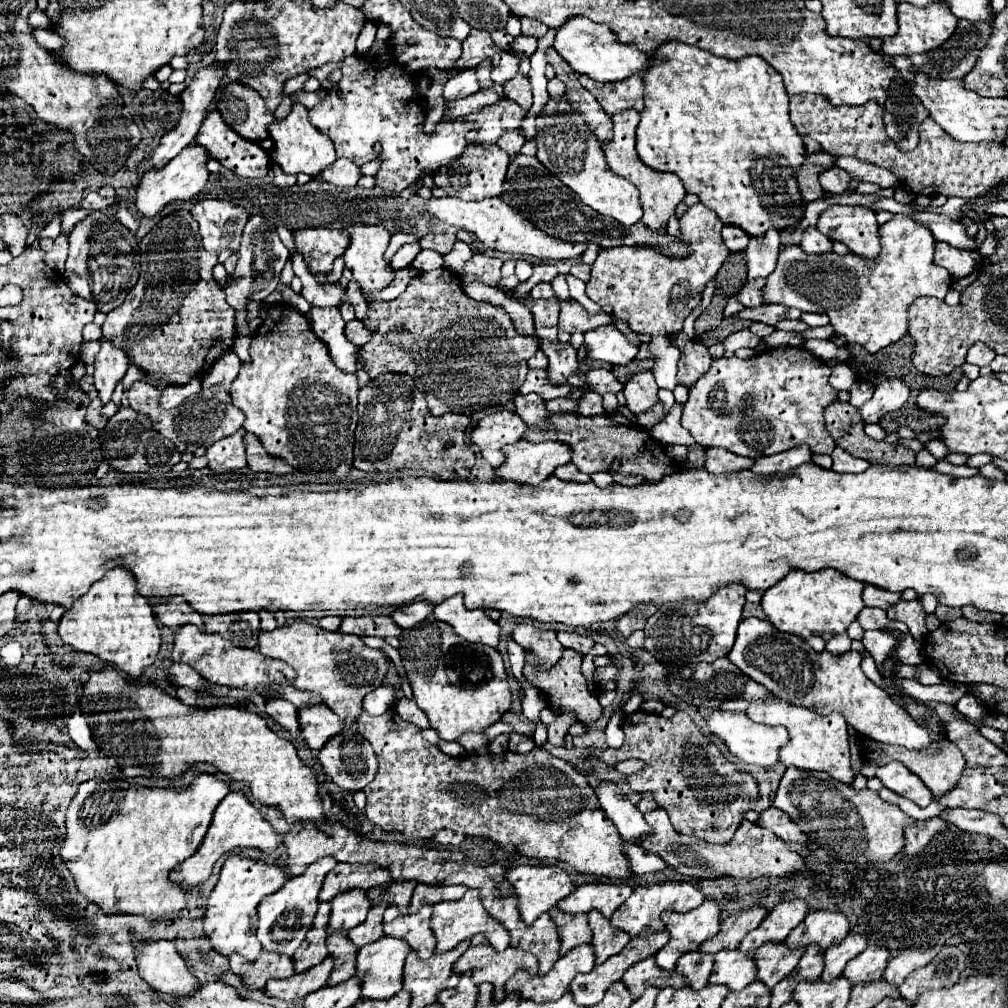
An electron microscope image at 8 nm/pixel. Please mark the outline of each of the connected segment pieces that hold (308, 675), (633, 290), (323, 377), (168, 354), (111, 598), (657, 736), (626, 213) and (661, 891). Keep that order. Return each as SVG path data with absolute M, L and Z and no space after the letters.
M294 620L288 626L280 626L272 632L262 630L258 636L258 652L280 658L296 670L296 678L290 682L298 690L314 692L322 696L324 704L342 720L356 720L362 708L362 698L382 684L386 668L386 656L380 650L368 648L354 634L328 632L306 620Z
M690 216L680 218L680 240L690 246L686 258L668 258L646 246L602 248L592 264L592 278L586 294L600 306L610 306L612 314L626 320L638 334L674 336L682 330L684 318L700 306L706 284L716 276L724 258L730 254L720 236L720 218L702 218L694 222Z
M278 302L268 308L262 326L252 336L250 362L242 362L230 386L230 396L234 406L246 414L244 428L256 434L272 456L284 458L302 472L332 468L344 476L352 468L354 430L358 424L358 378L354 372L344 372L332 362L328 346L314 334L308 318L290 304Z
M176 210L164 216L140 242L140 278L124 302L106 314L106 322L102 324L104 338L126 350L132 364L154 378L164 378L168 384L184 384L192 376L202 376L218 356L232 348L236 336L234 310L224 298L224 288L212 276L216 264L218 256L204 250L198 224L188 210Z
M124 566L106 570L104 578L94 582L92 588L64 612L58 634L72 650L92 652L132 678L138 678L142 670L156 660L160 648L160 630L150 600L138 592L134 574Z
M638 710L624 718L622 728L626 734L624 746L620 750L592 750L592 758L598 758L610 766L624 762L626 758L644 760L646 768L628 776L630 790L652 792L658 806L668 810L678 832L694 834L708 842L728 842L734 832L718 830L736 828L738 822L742 822L742 814L750 810L750 800L758 796L756 782L754 786L744 782L744 774L724 758L718 746L708 740L682 710L678 710L672 718Z
M566 112L566 114L542 114L536 118L538 134L534 142L538 146L536 158L554 174L558 176L570 190L574 190L584 204L594 208L604 216L612 216L618 222L630 226L642 218L642 206L638 202L638 190L626 178L610 174L606 168L606 160L598 140L594 138L592 130L586 128L586 122L580 112Z
M660 882L660 884L650 884L650 886L636 886L634 894L612 914L612 924L620 930L626 930L632 936L644 934L644 932L656 932L664 928L664 922L660 918L660 914L664 910L676 910L676 912L686 912L692 910L696 906L700 906L704 902L704 894L700 892L700 888L694 882Z

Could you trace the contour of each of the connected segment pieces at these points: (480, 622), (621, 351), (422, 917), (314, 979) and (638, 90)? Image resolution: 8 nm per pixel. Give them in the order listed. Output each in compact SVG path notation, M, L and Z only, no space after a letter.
M460 594L440 602L434 608L432 616L438 618L440 622L450 624L454 628L454 632L458 636L466 638L468 642L482 642L492 648L496 648L496 644L498 644L500 626L494 620L490 620L484 614L484 610L468 610L464 606Z
M600 326L596 330L584 332L586 352L592 360L602 360L608 364L628 364L636 358L638 348L632 346L616 326Z
M432 904L422 906L416 914L402 914L398 906L388 906L384 912L384 934L404 938L420 958L430 958L436 948L434 932L430 928Z
M326 956L318 966L312 966L312 970L304 970L300 974L286 978L286 980L270 980L264 986L264 990L266 990L268 996L280 998L280 1000L304 998L306 994L326 986L332 966L334 966L332 956Z
M582 74L580 84L592 92L592 96L598 100L598 104L604 108L608 116L626 108L634 108L638 112L644 108L644 84L640 74L632 74L630 78L620 82L594 82L590 76Z

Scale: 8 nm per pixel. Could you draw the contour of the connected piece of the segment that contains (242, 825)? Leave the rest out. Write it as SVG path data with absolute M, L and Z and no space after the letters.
M234 790L234 792L228 792L222 798L222 802L218 804L218 808L214 810L210 828L208 828L202 844L198 846L196 854L192 854L182 864L178 864L172 870L170 878L172 878L172 882L182 884L184 888L198 886L198 884L208 880L208 876L212 872L212 864L222 854L234 850L234 848L244 848L244 846L256 846L256 848L260 848L266 854L272 854L278 848L278 834L274 832L272 824L262 816L262 812L254 804L250 804L250 800L244 796L244 792L242 790Z

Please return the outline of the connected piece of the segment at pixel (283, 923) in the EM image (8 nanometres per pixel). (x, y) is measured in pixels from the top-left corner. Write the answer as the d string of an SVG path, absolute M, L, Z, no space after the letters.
M324 856L318 862L310 864L308 870L300 876L294 876L286 882L286 886L282 886L282 890L266 896L260 904L258 904L258 940L262 942L264 950L274 950L280 954L288 954L292 956L298 946L302 944L306 932L312 926L312 920L318 912L320 900L318 900L318 890L322 888L324 876L328 874L328 870L332 870L338 862L332 856Z

